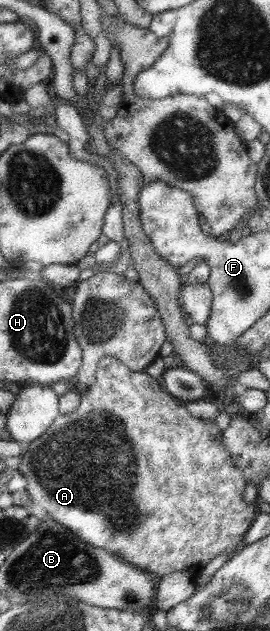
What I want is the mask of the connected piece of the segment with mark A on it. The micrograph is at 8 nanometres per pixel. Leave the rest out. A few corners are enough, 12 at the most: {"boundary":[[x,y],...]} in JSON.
{"boundary":[[97,362],[30,502],[154,578],[246,545],[215,423]]}

